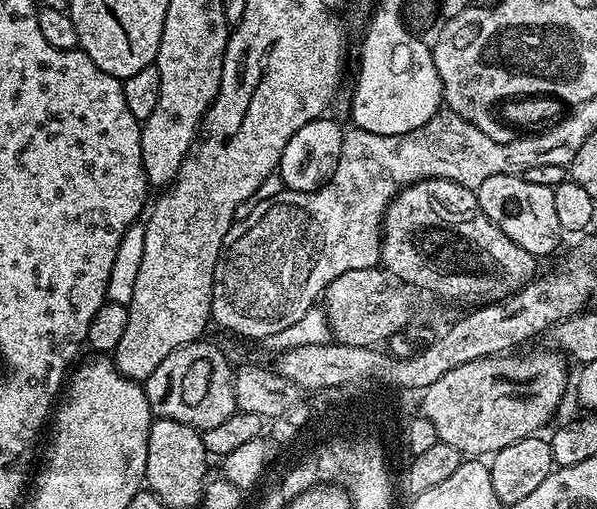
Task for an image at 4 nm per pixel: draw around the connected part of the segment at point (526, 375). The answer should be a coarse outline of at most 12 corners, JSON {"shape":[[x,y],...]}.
{"shape":[[557,349],[444,372],[421,417],[464,456],[537,435],[568,394]]}

